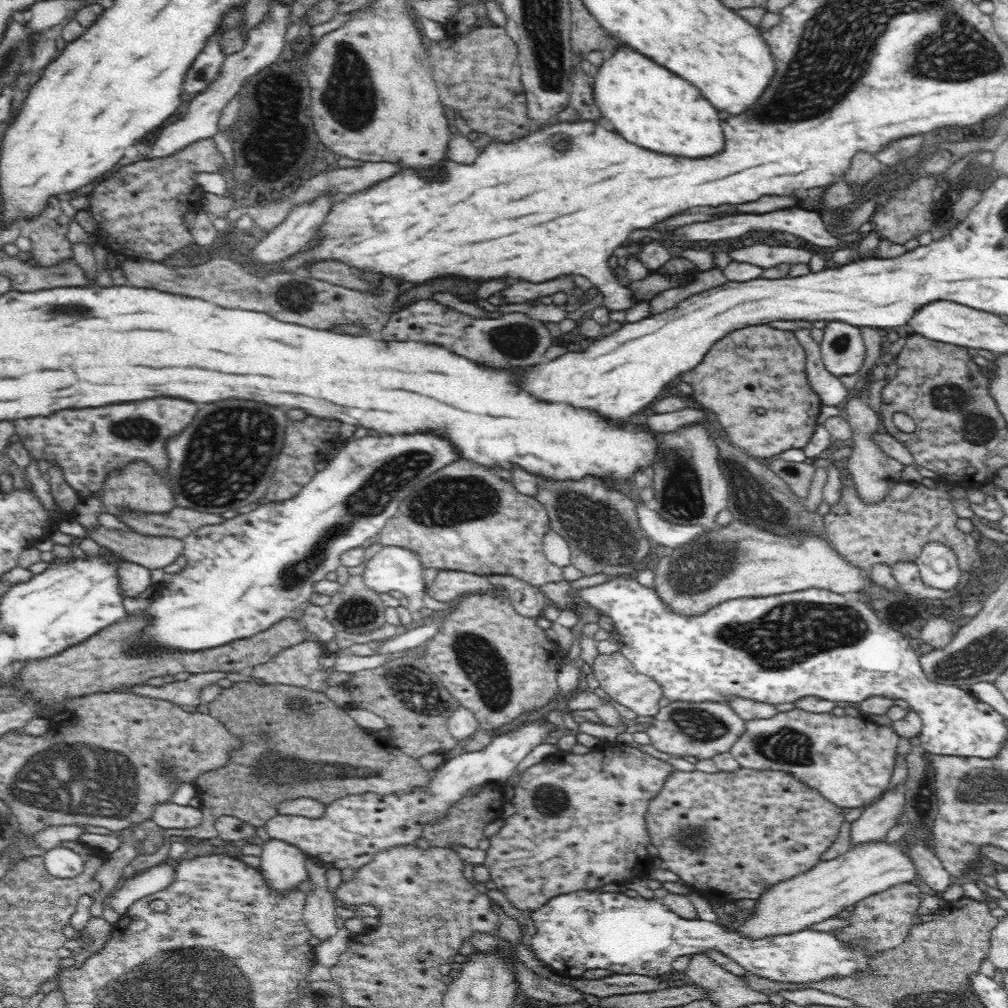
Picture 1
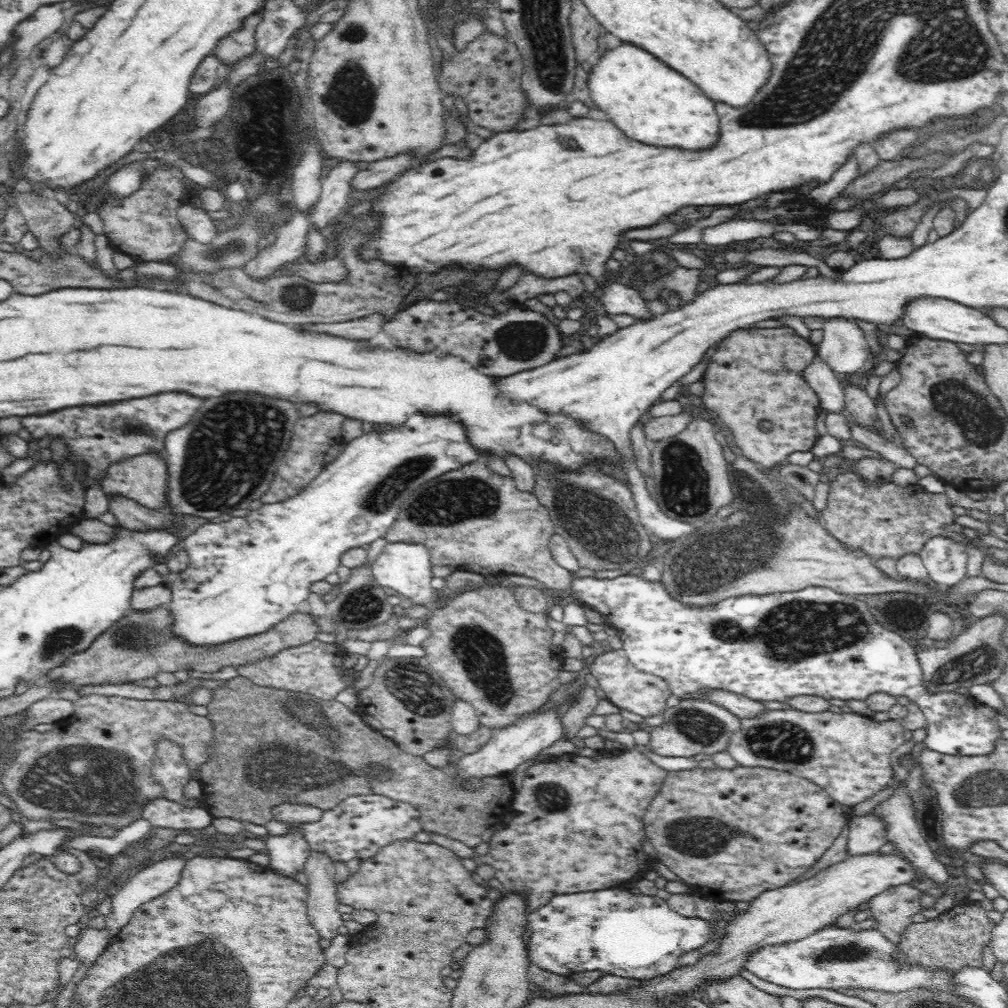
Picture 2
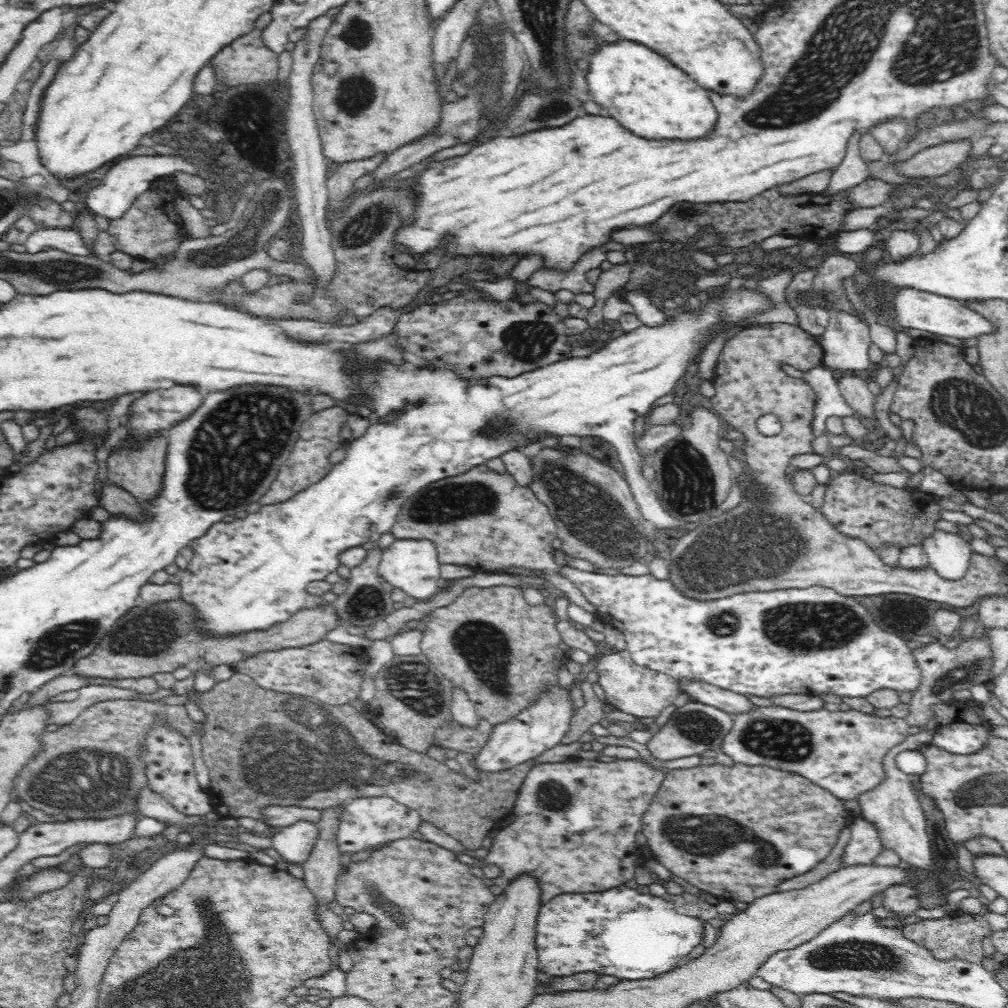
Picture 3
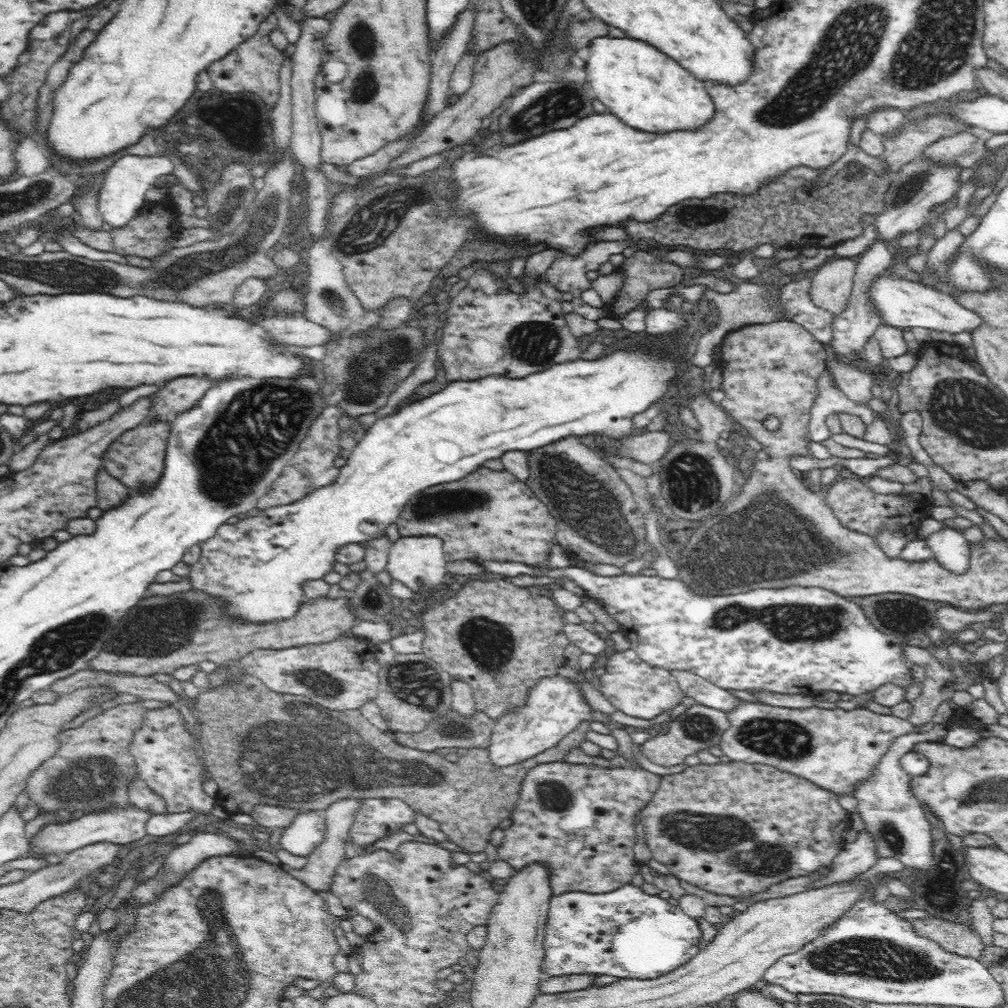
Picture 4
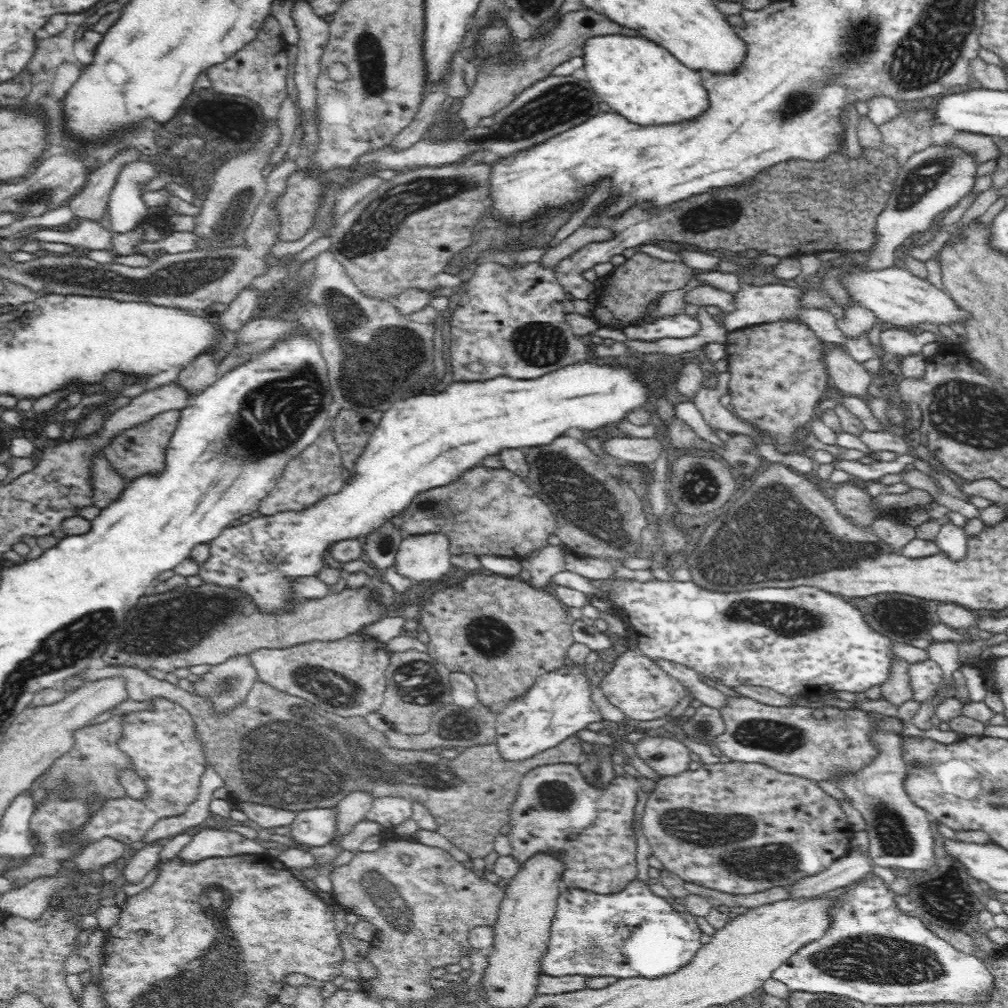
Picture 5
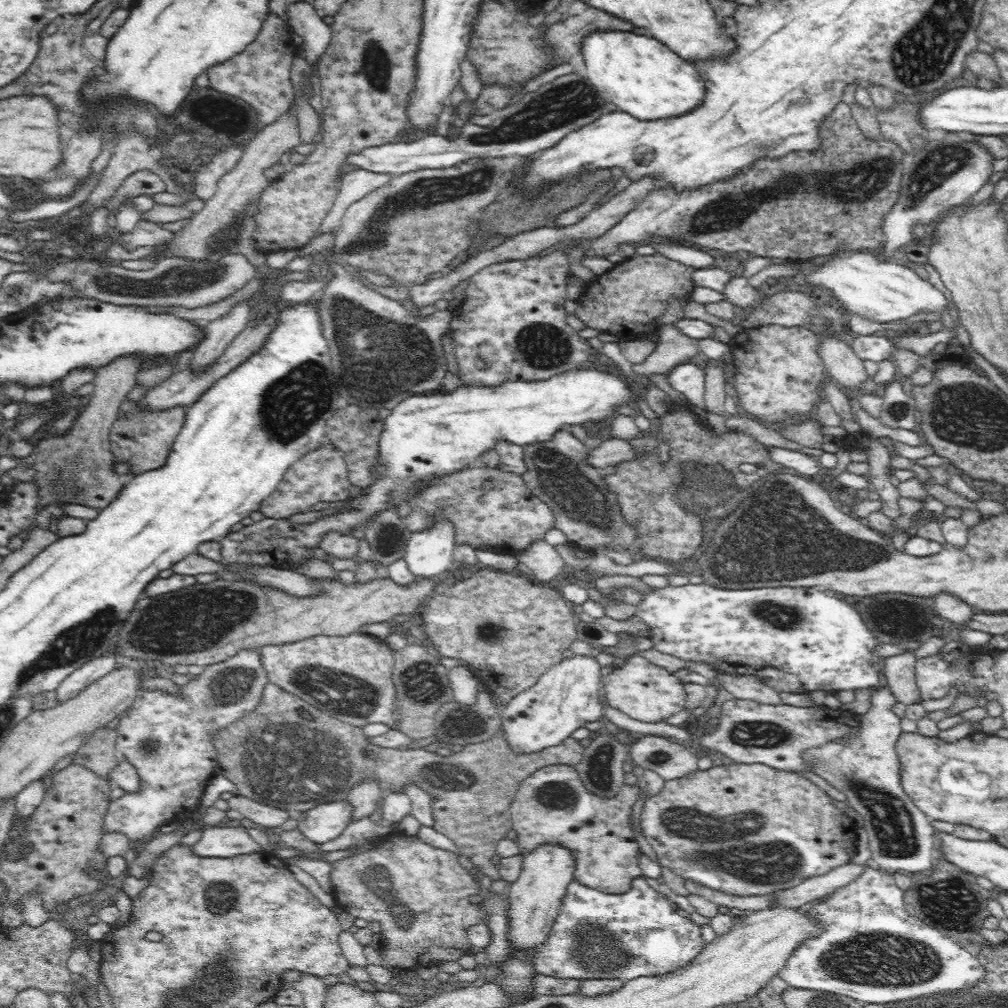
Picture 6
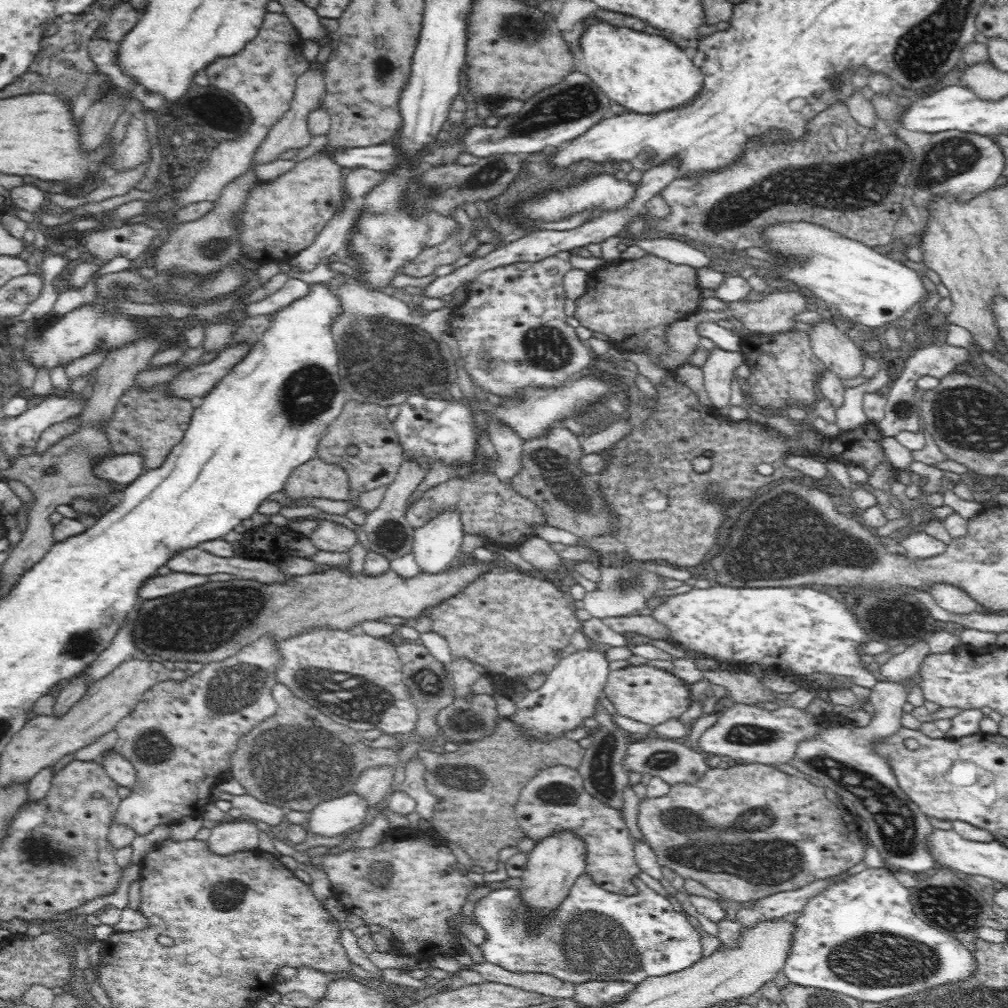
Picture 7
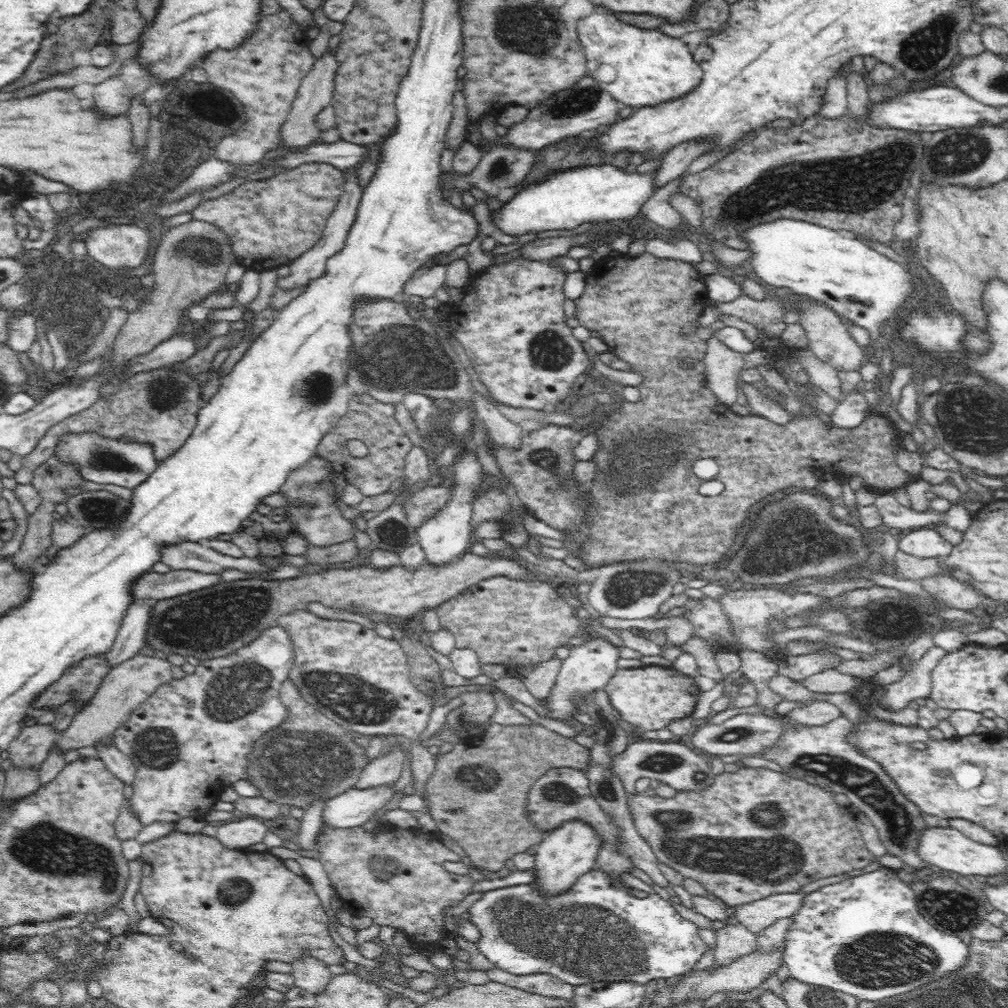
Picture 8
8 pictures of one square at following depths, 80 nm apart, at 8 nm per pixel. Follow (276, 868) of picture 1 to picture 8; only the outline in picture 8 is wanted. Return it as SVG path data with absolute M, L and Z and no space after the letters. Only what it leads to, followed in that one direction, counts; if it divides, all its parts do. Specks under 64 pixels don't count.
M395 783L367 789L353 786L352 790L328 799L322 813L326 823L323 829L362 827L392 800L397 792Z

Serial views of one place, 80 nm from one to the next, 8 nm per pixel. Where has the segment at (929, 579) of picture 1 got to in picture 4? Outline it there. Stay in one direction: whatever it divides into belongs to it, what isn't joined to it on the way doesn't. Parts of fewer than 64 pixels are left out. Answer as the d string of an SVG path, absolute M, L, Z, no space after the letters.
M944 527L925 538L933 557L950 572L966 572L970 562L969 541L956 527Z

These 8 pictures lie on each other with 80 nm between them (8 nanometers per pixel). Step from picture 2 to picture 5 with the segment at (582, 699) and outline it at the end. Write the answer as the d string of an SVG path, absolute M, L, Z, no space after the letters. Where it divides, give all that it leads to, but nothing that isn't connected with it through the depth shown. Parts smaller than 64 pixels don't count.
M108 665L102 669L87 668L84 674L86 681L123 676L131 700L148 701L156 696L167 698L185 709L193 710L199 736L205 747L205 755L213 769L225 781L229 799L245 800L287 811L303 811L311 808L330 808L336 806L354 790L368 792L371 796L404 797L411 801L419 800L433 814L437 823L437 832L446 837L453 845L464 851L473 859L485 859L495 850L495 837L505 825L510 824L512 802L516 802L520 781L529 770L537 766L555 764L578 765L584 759L580 739L576 735L564 739L558 746L543 750L518 764L500 762L496 742L487 745L476 745L465 749L452 760L437 759L430 763L430 754L420 754L420 750L402 750L388 745L384 733L380 733L360 715L338 715L322 712L319 707L310 704L303 698L278 691L262 681L256 682L247 694L247 701L238 703L227 711L216 711L212 699L196 698L190 693L164 679L156 679L146 671L126 665Z

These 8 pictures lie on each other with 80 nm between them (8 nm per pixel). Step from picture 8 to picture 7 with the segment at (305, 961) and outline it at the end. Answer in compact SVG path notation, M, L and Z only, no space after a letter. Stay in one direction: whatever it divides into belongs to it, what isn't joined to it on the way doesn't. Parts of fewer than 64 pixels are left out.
M299 967L298 973L285 983L277 984L276 990L282 995L290 991L304 992L306 996L310 996L312 1000L320 1000L326 994L327 984L330 979L326 973L316 971L312 967Z

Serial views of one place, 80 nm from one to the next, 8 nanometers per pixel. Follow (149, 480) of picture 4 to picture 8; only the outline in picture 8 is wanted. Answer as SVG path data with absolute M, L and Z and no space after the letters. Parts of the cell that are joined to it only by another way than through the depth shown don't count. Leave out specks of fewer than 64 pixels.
M181 363L137 373L125 380L120 392L100 397L93 406L82 410L82 413L74 414L52 426L32 452L22 457L21 468L14 476L16 483L32 485L36 469L54 455L55 446L64 433L96 431L113 440L134 440L137 444L149 442L158 461L172 456L184 446L185 439L196 426L197 414L190 412L198 412L203 396L202 384L205 381L203 375L183 372L178 368Z

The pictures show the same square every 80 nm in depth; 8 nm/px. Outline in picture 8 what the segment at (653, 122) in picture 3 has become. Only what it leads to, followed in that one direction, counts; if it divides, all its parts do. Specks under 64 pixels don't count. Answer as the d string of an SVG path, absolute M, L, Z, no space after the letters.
M595 6L592 13L576 22L575 35L583 48L589 74L599 88L622 105L637 109L674 101L700 84L703 70L686 43L658 29L641 29L622 22L618 16L604 6Z

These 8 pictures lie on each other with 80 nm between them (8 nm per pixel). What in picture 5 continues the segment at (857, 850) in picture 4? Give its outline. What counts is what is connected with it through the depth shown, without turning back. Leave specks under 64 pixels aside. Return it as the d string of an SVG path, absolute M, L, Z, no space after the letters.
M852 848L824 872L800 879L790 886L789 899L812 898L851 885L870 874L873 864L870 856L865 857Z

